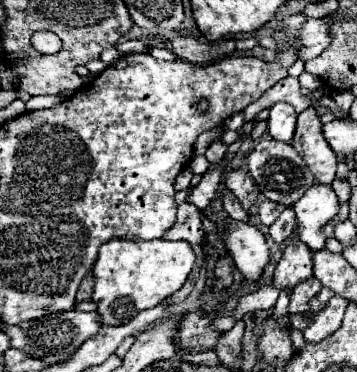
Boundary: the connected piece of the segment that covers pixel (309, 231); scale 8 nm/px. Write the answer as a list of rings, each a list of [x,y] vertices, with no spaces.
[[[312,186],[294,206],[298,216],[298,236],[312,250],[322,250],[326,246],[326,236],[322,228],[334,218],[330,210],[340,210],[340,202],[330,186]]]

